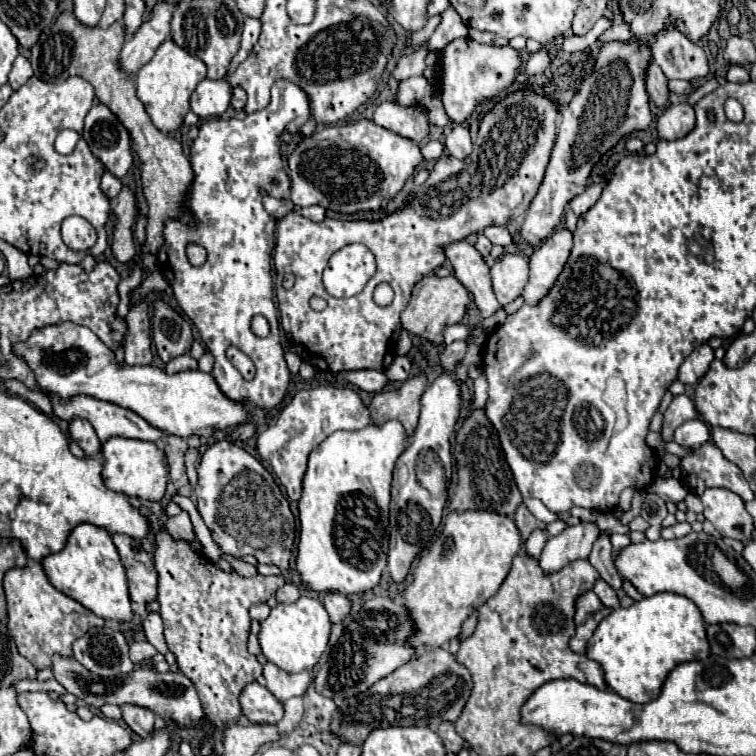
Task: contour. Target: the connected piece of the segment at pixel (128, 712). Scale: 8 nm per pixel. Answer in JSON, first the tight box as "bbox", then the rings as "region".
{"bbox":[122,704,156,738],"region":[[[124,704],[122,706],[122,718],[124,722],[142,738],[150,738],[150,734],[154,734],[154,722],[156,716],[152,710],[140,708],[140,706],[132,706],[132,704]]]}

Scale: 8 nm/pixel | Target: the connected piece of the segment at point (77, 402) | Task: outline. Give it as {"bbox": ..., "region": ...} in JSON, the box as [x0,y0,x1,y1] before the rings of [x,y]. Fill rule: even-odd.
{"bbox":[52,394,164,442],"region":[[[78,394],[78,398],[70,398],[70,402],[58,402],[58,398],[52,398],[52,406],[54,406],[56,416],[62,418],[62,420],[70,420],[74,416],[80,416],[80,418],[88,420],[102,442],[112,438],[112,436],[138,438],[138,440],[148,440],[148,442],[156,442],[156,440],[164,438],[162,430],[150,426],[144,418],[138,418],[138,414],[134,414],[132,410],[126,410],[126,408],[122,408],[118,404],[112,404],[112,402],[102,402],[98,398],[86,398],[84,394]]]}

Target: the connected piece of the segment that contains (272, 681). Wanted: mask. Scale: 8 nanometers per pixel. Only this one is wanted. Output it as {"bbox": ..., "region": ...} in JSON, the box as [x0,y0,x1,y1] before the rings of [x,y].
{"bbox":[264,662,310,702],"region":[[[272,662],[264,664],[264,680],[266,680],[266,688],[280,700],[286,702],[292,696],[302,696],[310,684],[310,674],[298,672],[298,674],[290,674],[280,670],[278,666],[274,666]]]}

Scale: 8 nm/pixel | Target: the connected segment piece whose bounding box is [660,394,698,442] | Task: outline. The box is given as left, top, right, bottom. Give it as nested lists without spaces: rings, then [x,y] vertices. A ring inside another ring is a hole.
[[[680,394],[680,396],[674,396],[670,408],[664,412],[664,426],[660,430],[660,436],[664,442],[670,442],[672,440],[672,434],[674,430],[686,422],[686,420],[692,420],[696,418],[696,408],[694,408],[694,414],[692,414],[692,408],[694,408],[694,402],[686,396],[686,394]]]

